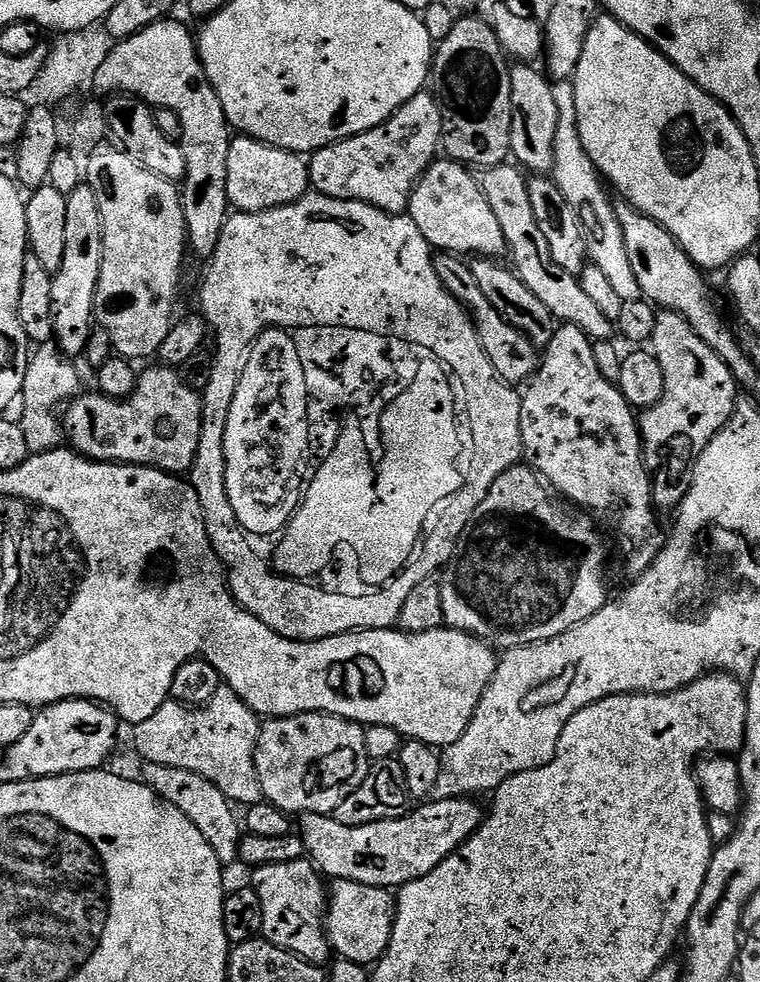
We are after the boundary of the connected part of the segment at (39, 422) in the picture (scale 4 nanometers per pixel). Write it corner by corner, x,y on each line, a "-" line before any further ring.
52,342
39,345
29,357
20,399
22,416
19,416
18,423
26,435
26,446
31,455
51,452
61,445
62,424
58,409
75,399
81,391
80,376
73,364

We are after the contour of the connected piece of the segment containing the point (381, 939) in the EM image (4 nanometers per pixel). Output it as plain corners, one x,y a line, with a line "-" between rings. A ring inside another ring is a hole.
332,880
326,896
324,931
339,959
375,966
386,954
396,921
396,896
387,888
362,886
362,882

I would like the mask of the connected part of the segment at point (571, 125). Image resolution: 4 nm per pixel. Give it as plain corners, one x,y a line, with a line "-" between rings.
568,82
557,83
554,87
554,102
560,104
560,128
555,135
554,166
550,178
556,183
558,190
562,190
562,198
570,202
574,214
578,214
580,233
586,242
589,261
598,266
598,270
602,270
606,282
610,282
611,288
618,293
618,298
624,301
641,299
634,270
630,267
630,257
626,255
626,242
622,242
622,226
618,226
613,197
608,197
609,189
590,154
586,154
582,138
578,134
575,87

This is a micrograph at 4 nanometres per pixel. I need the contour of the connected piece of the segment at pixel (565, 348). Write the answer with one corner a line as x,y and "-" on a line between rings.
560,324
547,348
543,349
540,366
535,376
527,381
520,398
522,456
527,467
543,478
557,497
573,500
568,502
601,521
604,519
612,527
624,568
629,577
635,578
658,558
664,549
666,532
660,529
660,520
656,517
658,509
652,502
652,480
644,468
644,445
640,443
637,413
626,402
619,387
598,370
592,345
593,341
578,330
578,326

